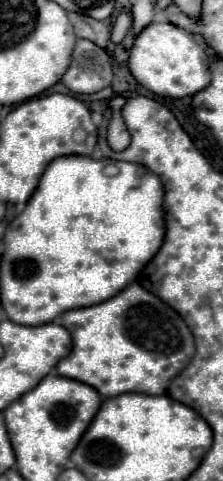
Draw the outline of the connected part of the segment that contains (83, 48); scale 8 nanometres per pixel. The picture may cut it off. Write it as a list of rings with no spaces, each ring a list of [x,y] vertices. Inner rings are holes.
[[[78,40],[74,48],[74,58],[62,84],[74,94],[94,94],[112,82],[112,62],[104,48],[96,46],[90,40]],[[86,54],[86,56],[82,56]]]

